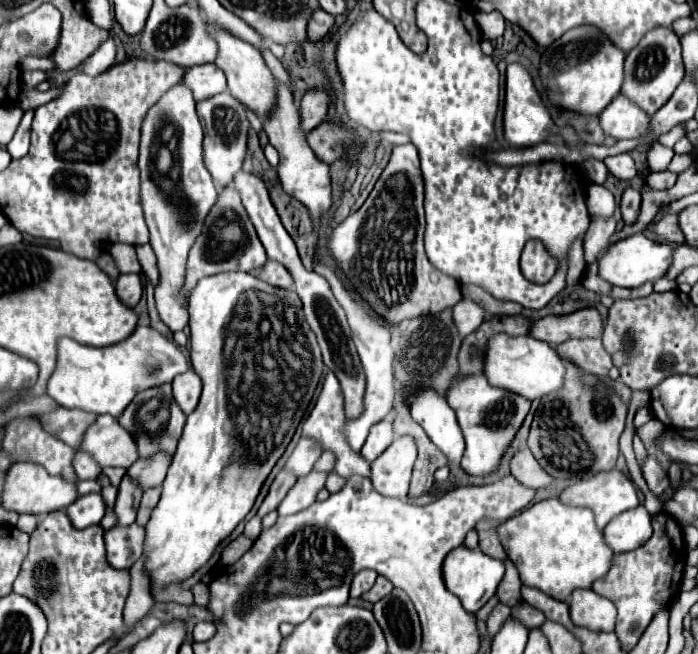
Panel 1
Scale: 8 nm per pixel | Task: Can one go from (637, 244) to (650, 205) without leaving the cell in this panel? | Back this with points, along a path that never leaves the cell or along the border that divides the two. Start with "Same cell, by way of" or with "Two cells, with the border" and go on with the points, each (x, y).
Two cells, with the border (609, 244), (619, 243), (622, 242), (624, 239), (631, 237), (632, 235), (643, 233)

